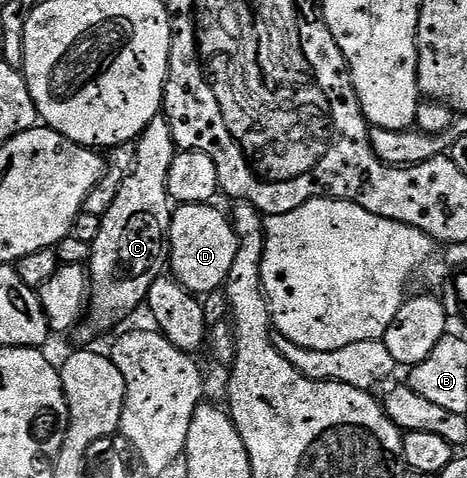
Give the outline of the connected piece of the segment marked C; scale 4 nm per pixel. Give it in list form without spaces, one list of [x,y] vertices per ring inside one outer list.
[[[164,116],[154,120],[136,138],[136,158],[126,183],[118,187],[118,199],[100,219],[98,239],[92,244],[92,254],[86,262],[90,278],[90,308],[86,313],[86,325],[96,333],[112,329],[127,313],[143,306],[150,287],[161,276],[166,265],[166,242],[172,222],[173,206],[168,195],[170,163],[178,152],[170,123]]]

